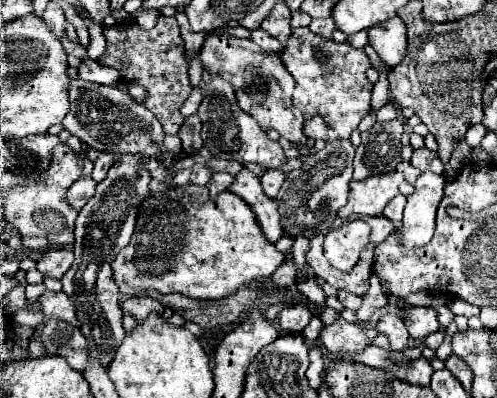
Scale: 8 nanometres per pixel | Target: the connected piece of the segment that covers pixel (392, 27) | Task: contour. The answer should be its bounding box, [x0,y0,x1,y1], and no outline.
[368,16,406,68]

